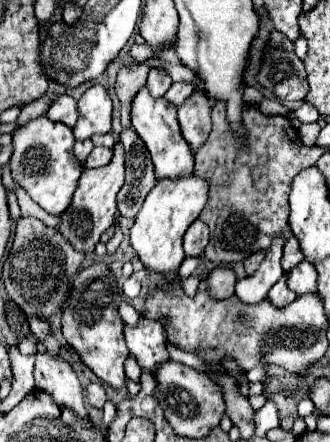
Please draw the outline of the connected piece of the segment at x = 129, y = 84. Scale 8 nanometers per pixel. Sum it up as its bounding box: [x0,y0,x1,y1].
[116,62,150,126]

